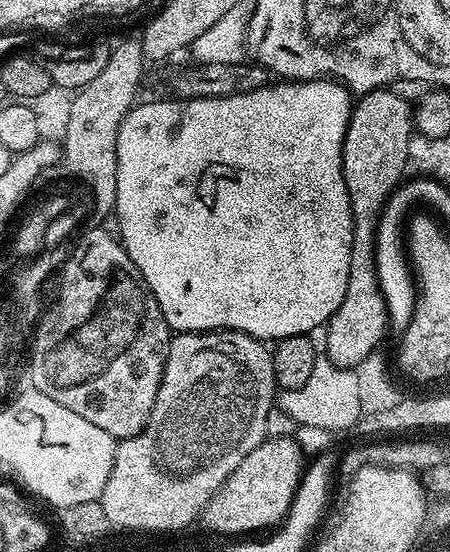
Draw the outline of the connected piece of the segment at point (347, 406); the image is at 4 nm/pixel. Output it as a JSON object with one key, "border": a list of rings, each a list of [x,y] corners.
{"border":[[[328,356],[318,357],[314,370],[303,388],[281,390],[279,410],[297,426],[315,425],[330,432],[349,430],[363,418],[359,398],[359,376],[356,369],[337,366]]]}

